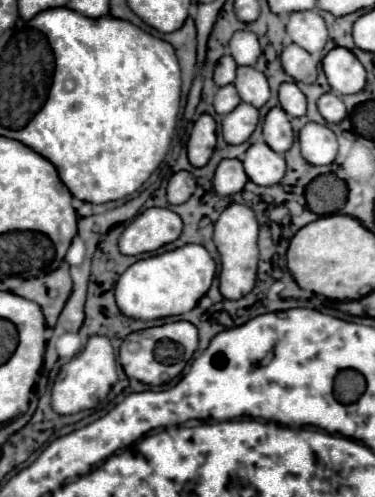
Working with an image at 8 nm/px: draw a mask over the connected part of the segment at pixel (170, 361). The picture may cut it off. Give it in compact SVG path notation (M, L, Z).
M185 320L169 322L157 328L147 328L147 330L129 334L121 344L119 362L129 378L135 378L151 386L161 386L181 374L181 370L185 368L185 364L191 360L193 352L197 350L197 344L199 344L197 328L191 322L185 322Z

